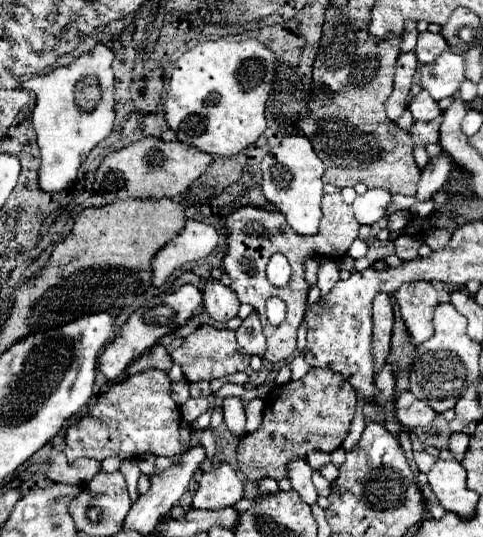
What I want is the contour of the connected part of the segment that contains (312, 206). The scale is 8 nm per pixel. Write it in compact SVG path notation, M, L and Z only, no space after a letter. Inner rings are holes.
M291 135L281 141L281 145L273 147L261 163L263 171L263 195L271 201L289 221L289 225L301 233L317 233L321 221L321 197L323 197L323 161L315 155L313 145L305 135Z

